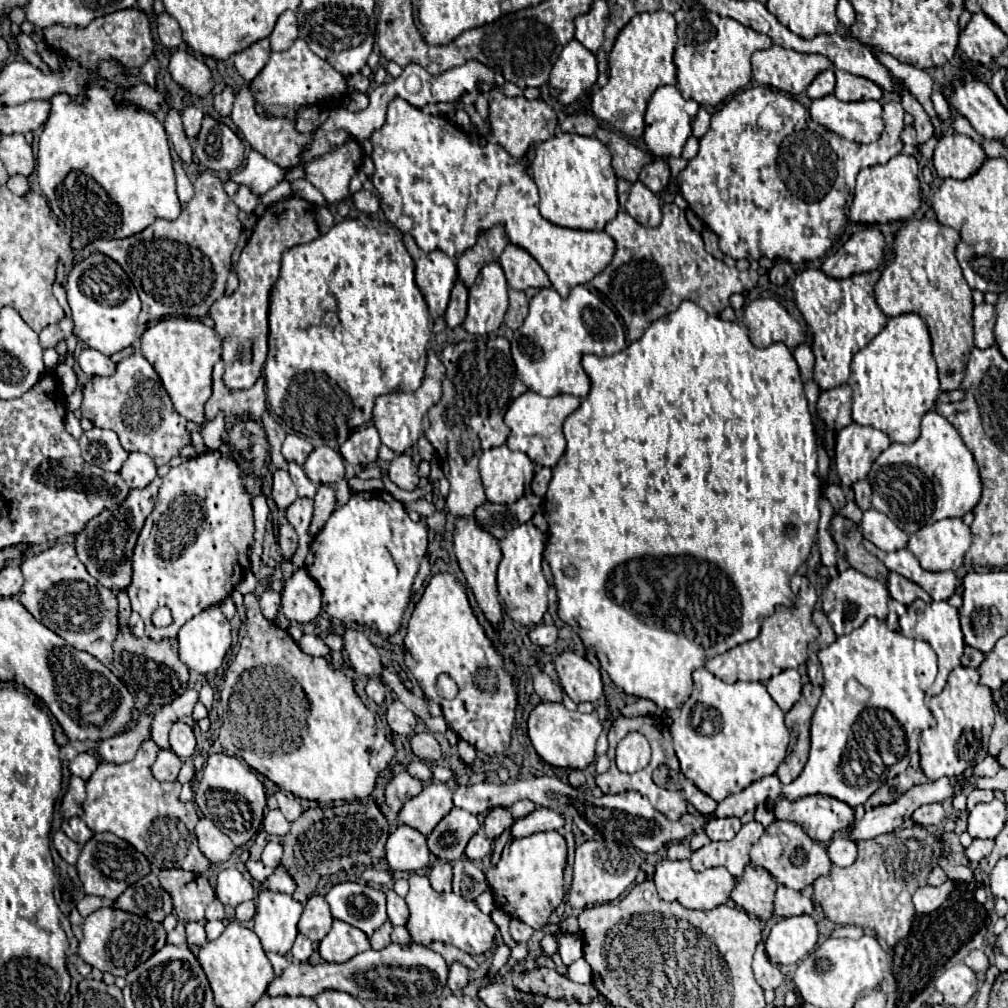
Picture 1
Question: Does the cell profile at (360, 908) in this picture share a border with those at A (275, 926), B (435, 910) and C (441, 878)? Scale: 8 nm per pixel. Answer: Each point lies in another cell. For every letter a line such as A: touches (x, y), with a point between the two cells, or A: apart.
A: apart
B: apart
C: apart

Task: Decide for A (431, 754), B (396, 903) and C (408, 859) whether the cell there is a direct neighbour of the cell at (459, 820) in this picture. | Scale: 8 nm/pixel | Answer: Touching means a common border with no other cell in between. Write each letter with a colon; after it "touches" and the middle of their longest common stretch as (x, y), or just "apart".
A: apart
B: apart
C: touches (427, 847)

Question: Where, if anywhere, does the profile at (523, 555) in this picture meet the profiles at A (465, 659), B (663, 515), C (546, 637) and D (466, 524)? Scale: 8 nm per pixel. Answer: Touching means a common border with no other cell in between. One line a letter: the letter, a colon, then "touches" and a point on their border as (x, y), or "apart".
A: apart
B: touches (544, 545)
C: touches (534, 626)
D: touches (496, 576)

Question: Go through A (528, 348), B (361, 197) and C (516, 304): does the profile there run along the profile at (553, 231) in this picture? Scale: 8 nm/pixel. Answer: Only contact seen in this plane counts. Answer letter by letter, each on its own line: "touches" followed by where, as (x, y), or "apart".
A: touches (569, 291)
B: touches (378, 200)
C: apart

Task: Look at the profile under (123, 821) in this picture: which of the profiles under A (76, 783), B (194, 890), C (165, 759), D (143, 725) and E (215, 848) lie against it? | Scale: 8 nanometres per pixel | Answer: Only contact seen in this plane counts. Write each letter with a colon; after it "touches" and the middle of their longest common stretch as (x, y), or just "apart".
A: touches (84, 800)
B: touches (183, 870)
C: touches (153, 773)
D: touches (128, 760)
E: touches (198, 843)

